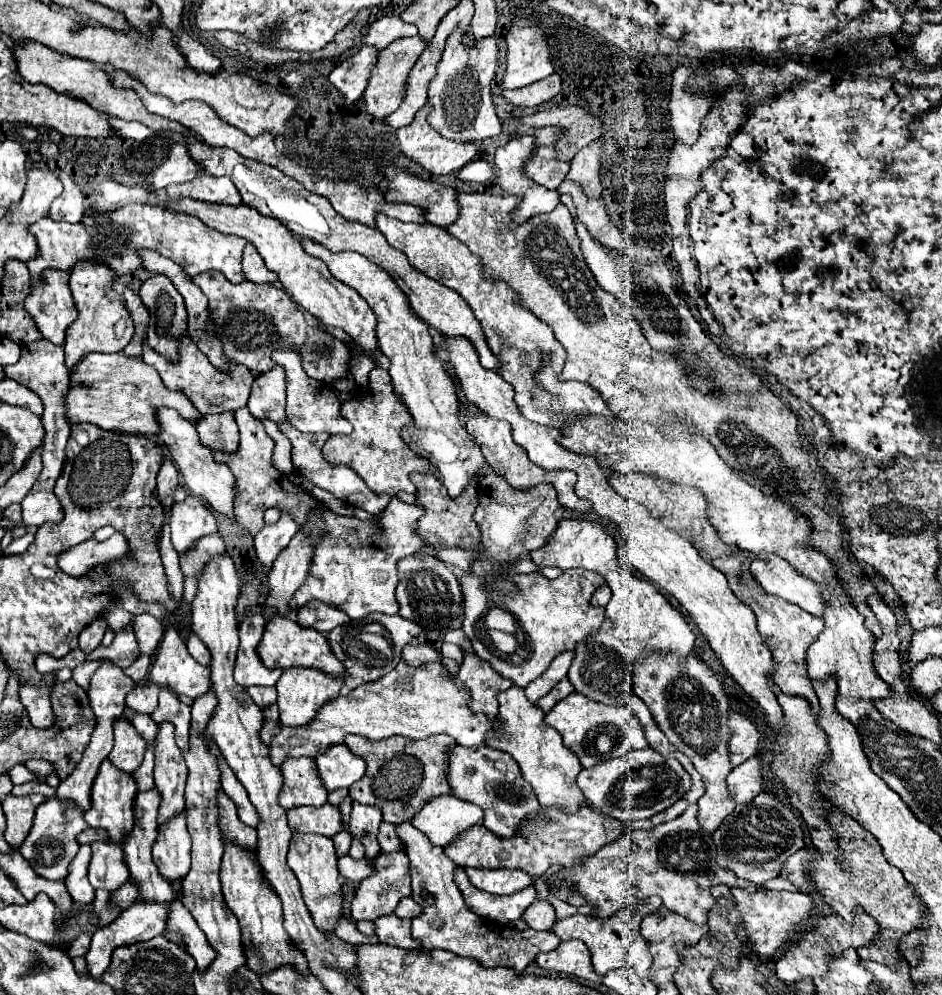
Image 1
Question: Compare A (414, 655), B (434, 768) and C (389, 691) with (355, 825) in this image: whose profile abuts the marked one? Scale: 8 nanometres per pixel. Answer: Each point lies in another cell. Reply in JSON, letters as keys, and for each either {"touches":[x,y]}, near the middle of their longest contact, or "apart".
{"A":"apart","B":{"touches":[371,805]},"C":"apart"}

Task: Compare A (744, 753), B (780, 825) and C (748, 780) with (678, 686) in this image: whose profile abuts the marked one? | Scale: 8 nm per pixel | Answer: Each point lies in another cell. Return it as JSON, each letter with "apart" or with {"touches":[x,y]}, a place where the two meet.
{"A":{"touches":[728,740]},"B":{"touches":[724,819]},"C":{"touches":[727,788]}}

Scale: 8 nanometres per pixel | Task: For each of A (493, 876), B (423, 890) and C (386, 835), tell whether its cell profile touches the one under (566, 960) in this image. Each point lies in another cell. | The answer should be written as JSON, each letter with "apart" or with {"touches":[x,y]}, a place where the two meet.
{"A":"apart","B":{"touches":[547,951]},"C":"apart"}

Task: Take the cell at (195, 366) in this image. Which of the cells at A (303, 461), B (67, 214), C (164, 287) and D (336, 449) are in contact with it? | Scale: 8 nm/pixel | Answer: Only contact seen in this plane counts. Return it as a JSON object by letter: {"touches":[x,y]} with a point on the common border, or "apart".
{"A":"apart","B":"apart","C":{"touches":[162,353]},"D":"apart"}

